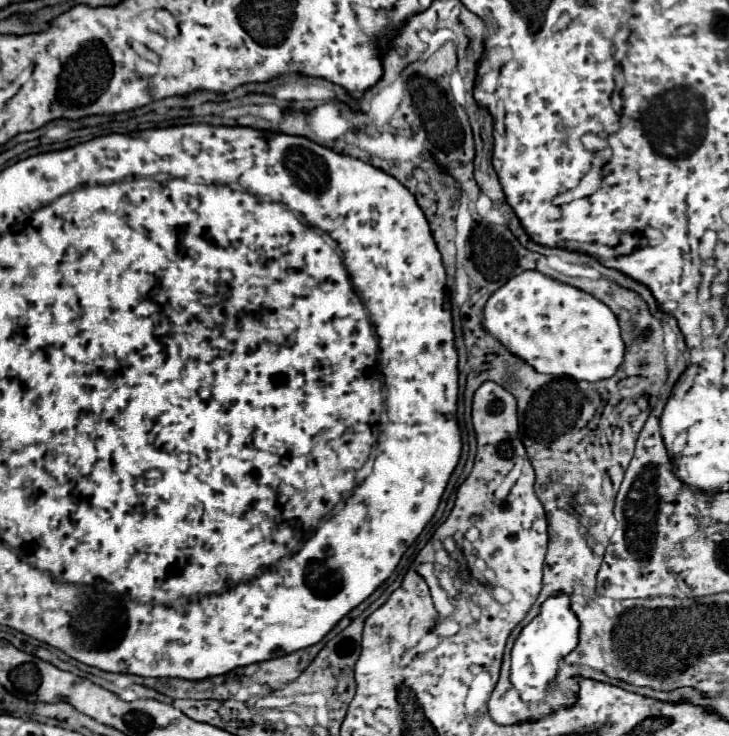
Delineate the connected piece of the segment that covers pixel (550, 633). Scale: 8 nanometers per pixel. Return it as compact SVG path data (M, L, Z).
M567 592L549 596L545 600L545 608L535 616L517 636L511 650L511 684L523 698L527 706L533 706L543 700L547 686L555 680L559 672L559 660L563 660L569 652L579 644L579 620L571 610L571 596Z

